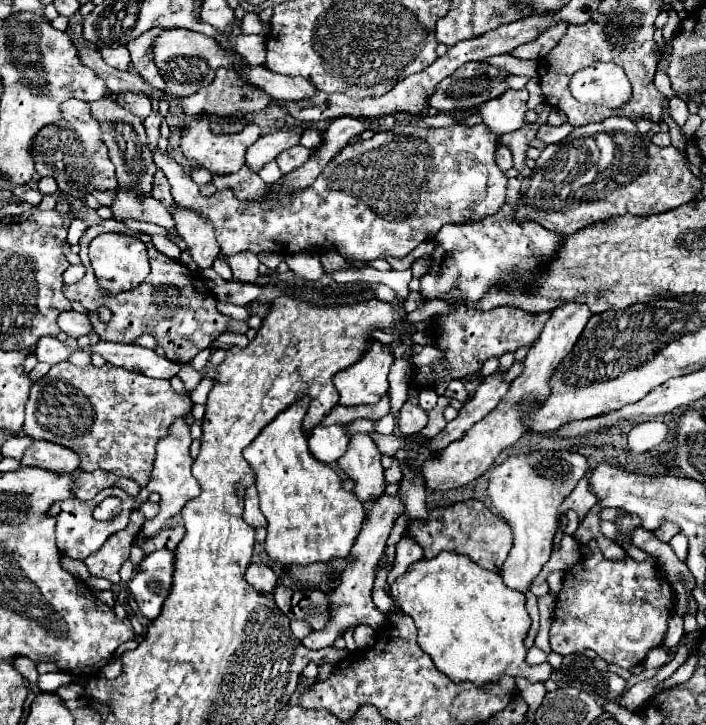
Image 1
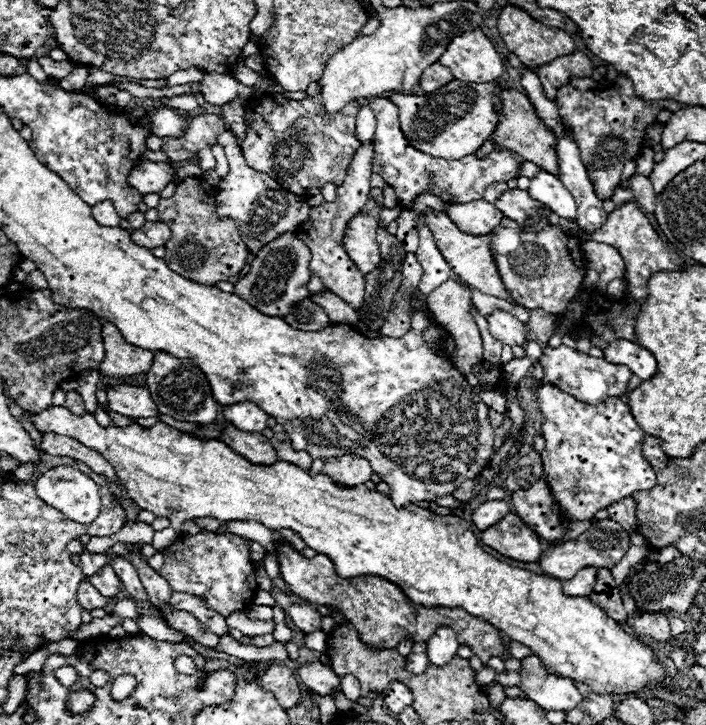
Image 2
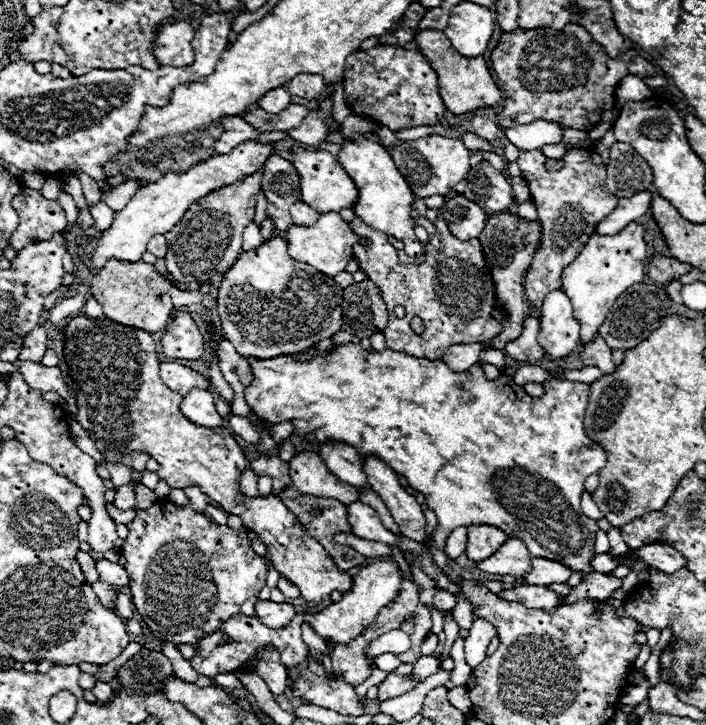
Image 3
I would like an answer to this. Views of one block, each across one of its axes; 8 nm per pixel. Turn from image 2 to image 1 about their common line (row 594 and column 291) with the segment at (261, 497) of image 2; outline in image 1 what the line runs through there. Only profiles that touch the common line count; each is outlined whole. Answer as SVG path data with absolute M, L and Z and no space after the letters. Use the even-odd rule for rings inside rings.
M302 398L298 404L280 412L244 448L244 458L256 472L260 510L268 520L264 550L282 568L346 558L366 518L364 506L356 496L342 490L342 480L336 470L308 454L308 436L302 430L308 404L308 398Z

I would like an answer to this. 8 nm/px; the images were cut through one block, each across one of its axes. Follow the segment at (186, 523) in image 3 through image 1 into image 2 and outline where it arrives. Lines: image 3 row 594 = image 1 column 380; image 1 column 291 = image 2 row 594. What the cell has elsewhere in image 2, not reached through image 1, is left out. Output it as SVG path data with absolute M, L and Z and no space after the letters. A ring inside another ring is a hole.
M202 530L192 536L182 534L172 546L162 552L164 566L158 570L158 574L168 580L174 592L200 596L208 604L208 608L216 610L226 618L232 612L246 610L258 590L248 546L250 540L234 534L214 534L208 530Z

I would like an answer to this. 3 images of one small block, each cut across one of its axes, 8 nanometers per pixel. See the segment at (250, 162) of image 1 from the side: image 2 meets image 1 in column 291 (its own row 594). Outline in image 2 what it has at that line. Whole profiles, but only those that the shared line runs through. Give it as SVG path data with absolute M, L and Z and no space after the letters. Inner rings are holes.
M116 558L112 566L114 566L114 572L118 574L118 578L122 582L122 588L128 592L128 596L134 598L136 602L148 602L148 594L142 586L134 566L126 558Z

